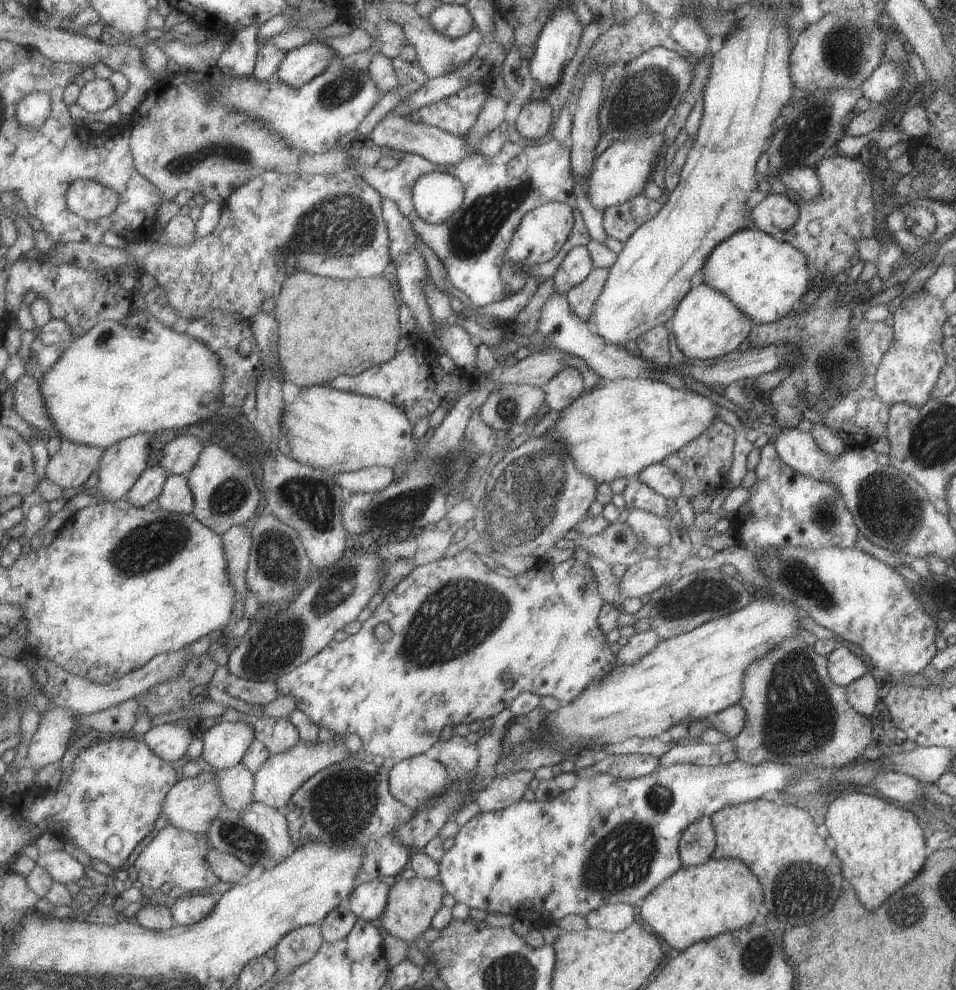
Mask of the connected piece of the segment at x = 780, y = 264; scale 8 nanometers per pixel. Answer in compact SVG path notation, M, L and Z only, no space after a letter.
M744 228L714 248L706 265L704 283L730 298L746 316L757 323L785 318L812 288L806 254L757 228Z

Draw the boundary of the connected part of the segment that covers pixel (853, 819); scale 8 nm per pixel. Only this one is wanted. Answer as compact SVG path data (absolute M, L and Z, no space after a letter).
M854 792L836 798L827 809L825 825L836 843L841 870L866 908L878 908L924 867L929 849L914 814L878 796Z

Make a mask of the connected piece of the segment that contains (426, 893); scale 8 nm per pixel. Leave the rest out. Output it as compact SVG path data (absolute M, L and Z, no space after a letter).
M416 876L414 879L403 878L393 886L389 901L389 910L382 918L383 930L406 941L416 941L423 933L433 927L438 912L445 906L449 891L440 879Z

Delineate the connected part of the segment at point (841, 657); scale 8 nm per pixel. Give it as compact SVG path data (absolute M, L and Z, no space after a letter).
M842 645L827 657L827 662L831 680L842 687L848 687L869 672L864 660Z

